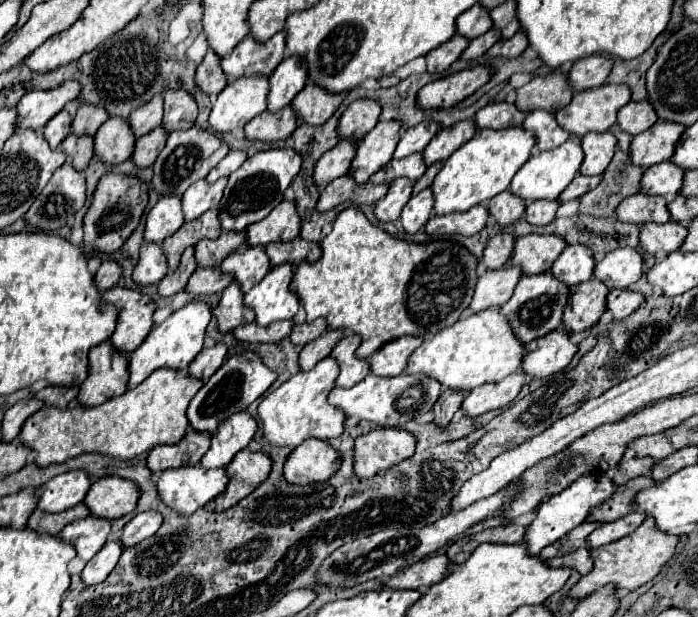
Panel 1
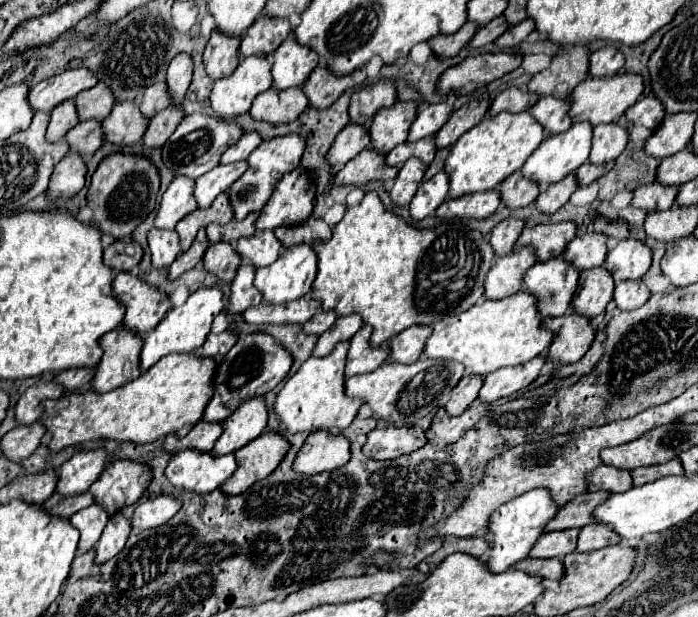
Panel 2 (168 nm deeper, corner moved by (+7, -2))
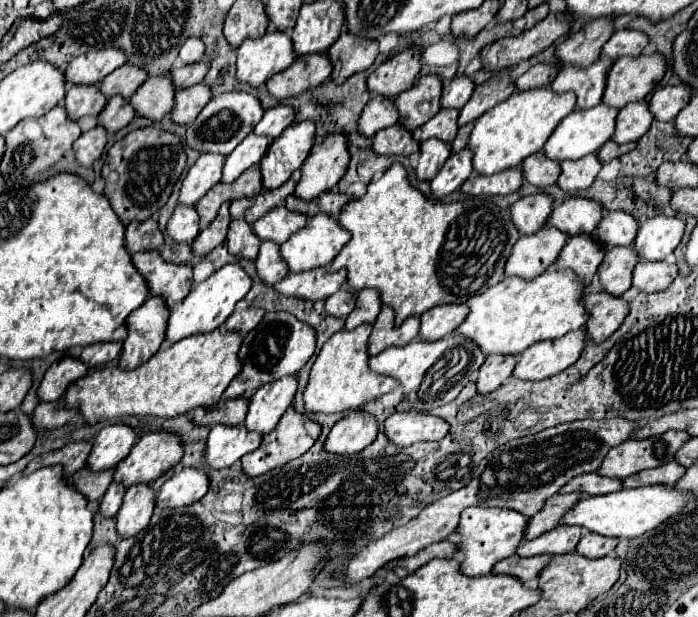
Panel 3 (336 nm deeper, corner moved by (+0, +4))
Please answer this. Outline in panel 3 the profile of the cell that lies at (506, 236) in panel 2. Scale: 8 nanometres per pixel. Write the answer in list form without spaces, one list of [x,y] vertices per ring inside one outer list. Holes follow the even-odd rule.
[[[548,195],[522,197],[510,207],[512,223],[516,225],[516,229],[520,229],[522,235],[532,235],[546,223],[550,209],[552,209],[552,197]]]

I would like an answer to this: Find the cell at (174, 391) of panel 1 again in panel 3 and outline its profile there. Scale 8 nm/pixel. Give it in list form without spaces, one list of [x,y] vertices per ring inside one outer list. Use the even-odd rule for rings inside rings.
[[[216,329],[214,333],[188,337],[176,345],[162,347],[146,365],[136,369],[116,369],[114,365],[94,369],[68,387],[76,389],[72,393],[76,397],[72,399],[72,407],[84,415],[86,425],[128,415],[170,419],[190,413],[196,407],[212,407],[220,401],[228,383],[240,373],[240,343],[242,337],[238,333]]]

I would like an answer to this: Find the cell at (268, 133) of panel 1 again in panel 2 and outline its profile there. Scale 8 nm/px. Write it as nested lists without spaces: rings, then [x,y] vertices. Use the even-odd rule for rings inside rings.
[[[271,87],[255,97],[249,113],[253,115],[253,119],[279,125],[279,123],[291,123],[291,119],[301,115],[301,111],[307,105],[309,101],[301,87],[293,87],[285,91]]]

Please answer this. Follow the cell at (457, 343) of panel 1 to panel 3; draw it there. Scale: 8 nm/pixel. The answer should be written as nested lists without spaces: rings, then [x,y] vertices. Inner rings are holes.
[[[548,269],[534,281],[506,277],[482,295],[466,301],[468,315],[454,333],[476,343],[484,355],[520,355],[536,341],[558,339],[570,331],[582,329],[588,313],[582,307],[582,285],[572,271]]]

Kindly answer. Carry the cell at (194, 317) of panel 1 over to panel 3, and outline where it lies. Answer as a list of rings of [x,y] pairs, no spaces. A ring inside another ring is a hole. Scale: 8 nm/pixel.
[[[236,263],[224,265],[222,269],[214,271],[206,281],[192,287],[188,297],[170,311],[170,319],[168,319],[168,327],[166,327],[166,343],[172,345],[184,337],[210,333],[210,331],[218,329],[230,317],[234,305],[250,291],[250,285],[252,285],[252,279]]]

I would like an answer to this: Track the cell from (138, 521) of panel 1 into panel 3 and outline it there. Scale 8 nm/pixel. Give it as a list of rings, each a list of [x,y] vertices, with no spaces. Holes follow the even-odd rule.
[[[182,469],[174,473],[156,497],[156,509],[178,509],[200,501],[208,491],[204,469]]]

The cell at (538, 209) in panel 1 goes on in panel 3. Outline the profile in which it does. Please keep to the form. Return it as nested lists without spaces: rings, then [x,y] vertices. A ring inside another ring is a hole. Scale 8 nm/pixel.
[[[590,153],[578,161],[562,161],[560,167],[562,167],[562,173],[558,177],[558,187],[570,193],[576,193],[594,183],[598,171],[602,169],[602,163],[598,161],[596,153]]]

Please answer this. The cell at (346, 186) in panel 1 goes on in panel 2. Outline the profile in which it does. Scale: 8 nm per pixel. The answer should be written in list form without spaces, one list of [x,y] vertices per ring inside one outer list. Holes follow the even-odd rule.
[[[363,149],[355,159],[351,159],[341,171],[335,175],[337,185],[347,185],[347,183],[365,183],[371,179],[395,179],[399,173],[399,167],[391,167],[385,163],[385,155],[373,151],[373,149]]]

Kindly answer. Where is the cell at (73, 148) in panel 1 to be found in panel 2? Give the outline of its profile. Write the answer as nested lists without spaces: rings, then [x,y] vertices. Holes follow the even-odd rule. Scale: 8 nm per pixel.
[[[89,119],[89,121],[79,123],[77,127],[73,127],[73,129],[65,135],[65,141],[71,143],[71,149],[73,149],[73,151],[81,153],[83,157],[91,157],[91,155],[103,145],[103,141],[105,141],[101,121]]]

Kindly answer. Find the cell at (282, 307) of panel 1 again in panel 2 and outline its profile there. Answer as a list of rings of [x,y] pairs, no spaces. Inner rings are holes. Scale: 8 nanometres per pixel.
[[[311,243],[285,247],[279,259],[257,269],[255,283],[267,303],[285,303],[305,297],[317,275],[317,253]]]

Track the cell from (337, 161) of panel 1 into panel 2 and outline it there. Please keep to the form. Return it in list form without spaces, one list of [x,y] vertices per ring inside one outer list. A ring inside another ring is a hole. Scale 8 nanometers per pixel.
[[[349,123],[335,139],[333,147],[329,149],[329,163],[335,167],[343,167],[349,159],[359,155],[367,145],[371,143],[369,139],[369,129],[365,125]]]

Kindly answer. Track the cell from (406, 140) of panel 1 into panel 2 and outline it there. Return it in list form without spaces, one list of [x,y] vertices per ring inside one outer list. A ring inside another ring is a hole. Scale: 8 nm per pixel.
[[[441,101],[441,103],[435,103],[435,105],[427,105],[417,115],[417,121],[411,125],[407,141],[413,143],[413,141],[419,141],[423,137],[435,135],[447,123],[451,111],[453,111],[453,105],[447,103],[447,101]]]

